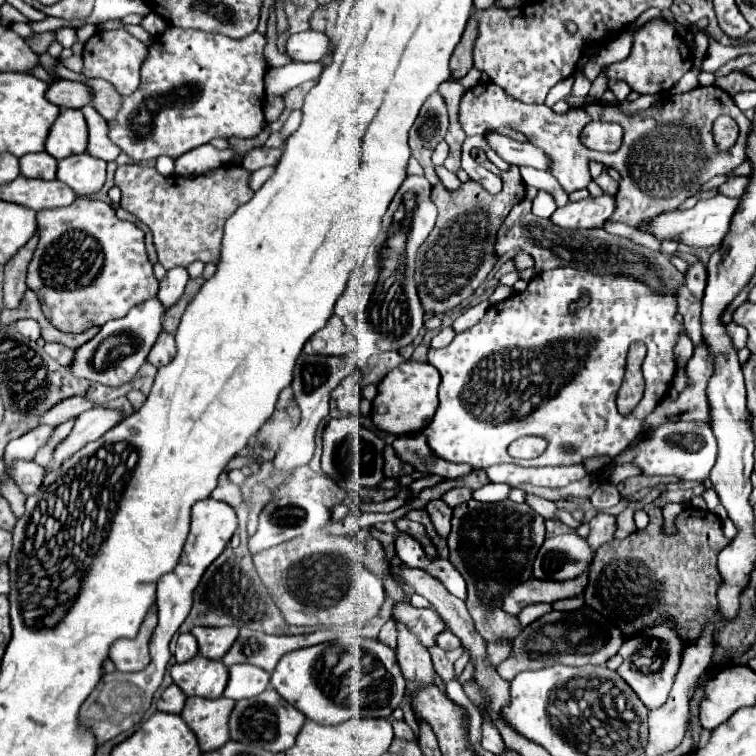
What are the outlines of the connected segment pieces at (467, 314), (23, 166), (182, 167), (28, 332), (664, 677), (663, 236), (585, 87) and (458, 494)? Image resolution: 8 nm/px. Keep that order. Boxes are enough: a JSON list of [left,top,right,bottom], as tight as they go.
[[452,300,488,332],[20,152,56,180],[175,144,236,176],[16,320,40,340],[618,622,680,710],[636,196,738,248],[571,74,591,97],[442,488,472,508]]

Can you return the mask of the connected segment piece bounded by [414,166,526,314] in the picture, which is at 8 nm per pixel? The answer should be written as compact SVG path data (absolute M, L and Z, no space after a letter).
M492 166L492 172L502 178L502 190L498 194L490 194L474 180L464 182L458 190L448 190L442 182L432 188L432 202L440 208L438 220L416 254L414 274L418 296L426 312L448 312L462 304L486 280L488 272L498 260L494 252L498 228L502 226L502 220L508 216L510 208L524 198L526 186L518 166L510 166L506 172Z

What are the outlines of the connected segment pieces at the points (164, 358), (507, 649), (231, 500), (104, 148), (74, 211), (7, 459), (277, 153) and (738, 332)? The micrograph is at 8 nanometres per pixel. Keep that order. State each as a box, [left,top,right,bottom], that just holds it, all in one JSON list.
[[146,332,176,368],[486,640,512,666],[212,472,242,508],[82,104,120,162],[26,198,158,332],[4,426,54,468],[242,146,282,172],[726,322,748,350]]

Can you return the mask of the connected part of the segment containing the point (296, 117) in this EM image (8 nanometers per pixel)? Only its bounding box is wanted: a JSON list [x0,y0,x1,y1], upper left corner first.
[282,110,302,138]

